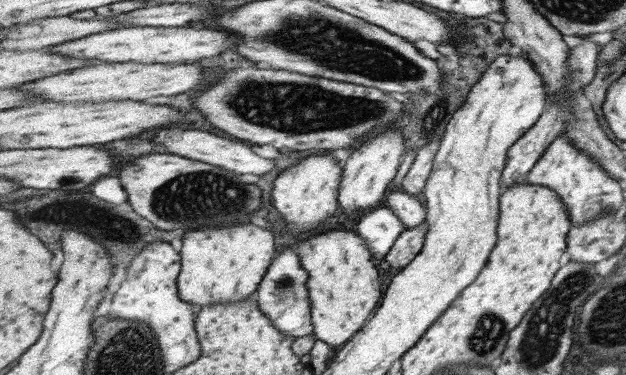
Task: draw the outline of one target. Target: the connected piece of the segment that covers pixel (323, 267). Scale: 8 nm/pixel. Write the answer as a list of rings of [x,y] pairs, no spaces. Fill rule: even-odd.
[[[342,228],[310,235],[297,243],[299,243],[299,249],[297,249],[297,245],[294,248],[299,254],[303,268],[309,272],[307,288],[309,288],[309,295],[311,296],[314,335],[327,343],[329,347],[343,347],[355,334],[366,327],[365,321],[376,312],[375,309],[379,307],[379,301],[383,299],[383,283],[381,283],[377,265],[373,263],[371,249],[365,245],[361,233]]]

